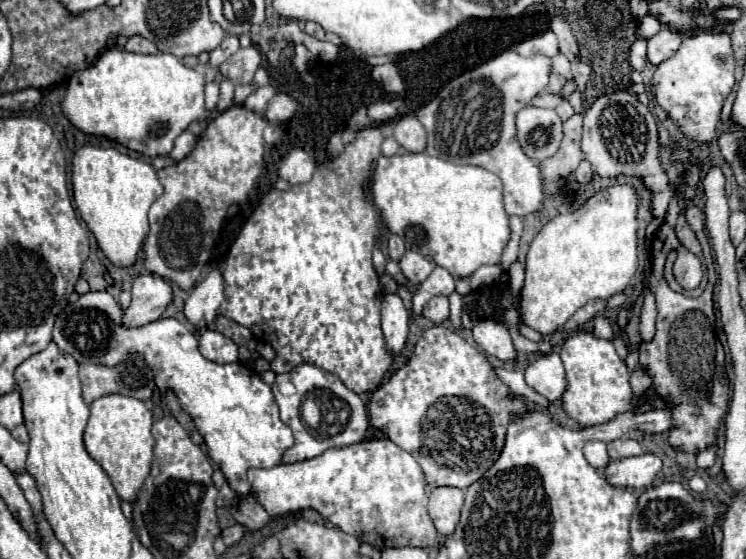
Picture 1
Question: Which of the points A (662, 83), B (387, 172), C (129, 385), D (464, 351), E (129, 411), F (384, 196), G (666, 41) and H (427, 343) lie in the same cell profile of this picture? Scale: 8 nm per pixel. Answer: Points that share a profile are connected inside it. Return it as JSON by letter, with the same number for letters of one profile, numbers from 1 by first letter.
{"A":1,"B":2,"C":3,"D":4,"E":5,"F":2,"G":6,"H":4}

